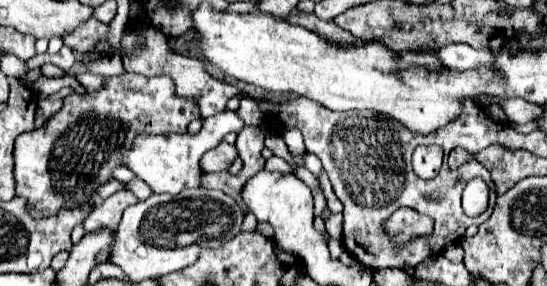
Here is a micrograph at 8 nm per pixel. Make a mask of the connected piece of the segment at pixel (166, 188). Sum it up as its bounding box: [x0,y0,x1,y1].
[123,110,244,194]

